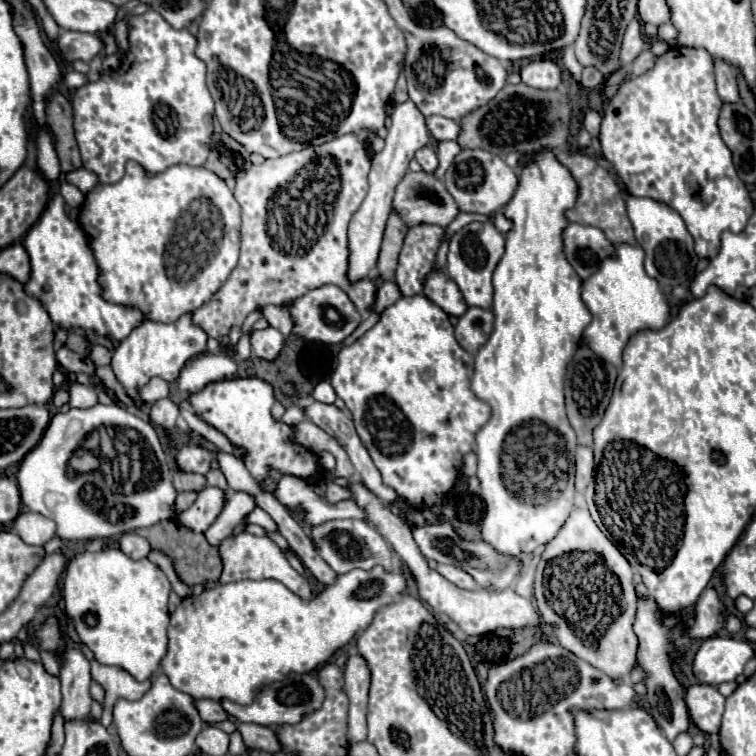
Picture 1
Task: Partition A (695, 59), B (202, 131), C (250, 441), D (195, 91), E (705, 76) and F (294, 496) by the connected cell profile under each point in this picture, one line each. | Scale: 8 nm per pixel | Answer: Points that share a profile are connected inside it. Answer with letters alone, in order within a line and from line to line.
A E
B D
C
F

